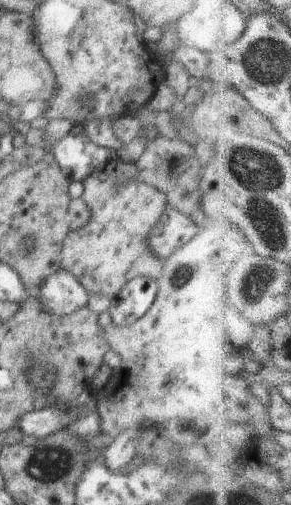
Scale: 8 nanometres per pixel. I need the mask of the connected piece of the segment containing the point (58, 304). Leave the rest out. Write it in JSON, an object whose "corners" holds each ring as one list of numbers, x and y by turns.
{"corners":[[60,269,42,283,38,299,44,312,71,316,87,305,89,296,72,273]]}

